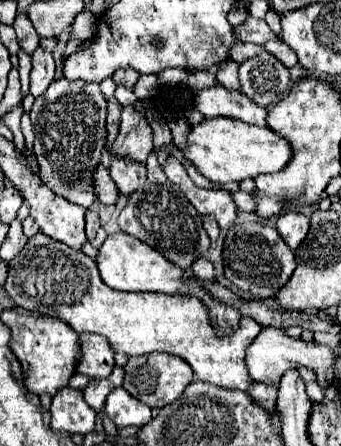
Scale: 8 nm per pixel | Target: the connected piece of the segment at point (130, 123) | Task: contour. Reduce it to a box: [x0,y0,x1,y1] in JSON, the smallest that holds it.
[111,105,153,163]

